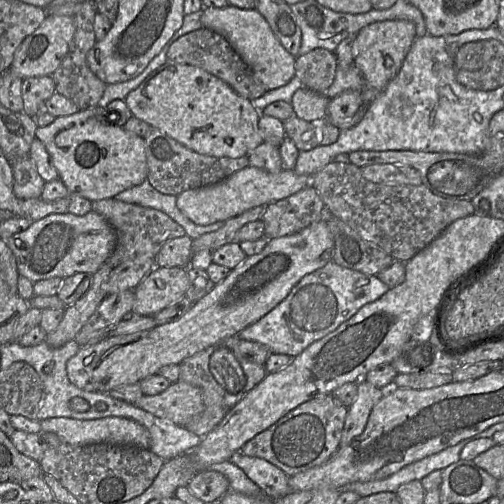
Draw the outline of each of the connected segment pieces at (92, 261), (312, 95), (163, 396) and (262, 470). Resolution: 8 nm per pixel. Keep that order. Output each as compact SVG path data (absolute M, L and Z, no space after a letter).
M91 210L83 216L71 213L51 214L31 223L26 230L14 234L6 240L12 251L19 275L28 278L32 283L49 278L66 278L76 273L94 274L112 254L117 235L115 229L100 214Z
M300 88L293 94L290 104L296 117L318 123L327 117L329 99L325 94Z
M180 380L157 395L143 395L133 404L182 427L204 410L201 390Z
M241 450L234 452L229 461L241 468L266 497L279 499L290 493L289 476L268 461L247 456Z

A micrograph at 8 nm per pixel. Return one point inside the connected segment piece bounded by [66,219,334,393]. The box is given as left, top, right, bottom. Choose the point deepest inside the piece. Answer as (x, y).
(251, 290)

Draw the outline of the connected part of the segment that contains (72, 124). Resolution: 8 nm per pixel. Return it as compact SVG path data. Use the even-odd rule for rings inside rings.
M95 106L79 110L77 113L56 117L48 126L36 129L36 138L44 144L59 178L69 191L91 202L114 198L117 194L140 185L147 179L147 162L144 138L125 131L122 127L110 124L104 107Z

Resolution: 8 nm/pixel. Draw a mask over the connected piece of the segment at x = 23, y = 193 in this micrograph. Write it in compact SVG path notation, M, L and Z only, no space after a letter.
M30 156L11 159L14 194L20 199L41 198L45 181Z

